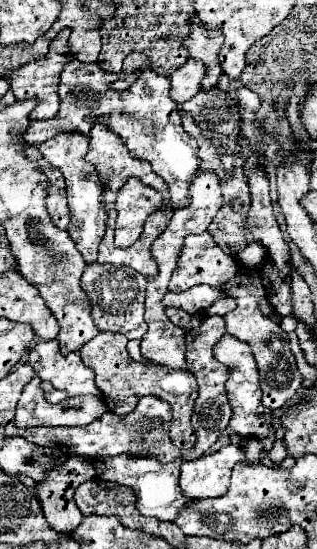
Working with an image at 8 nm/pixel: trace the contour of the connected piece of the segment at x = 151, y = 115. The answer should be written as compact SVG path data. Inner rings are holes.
M132 53L124 59L122 73L106 73L96 63L82 63L72 59L60 73L60 111L54 119L32 121L30 129L24 133L24 141L28 145L42 145L46 139L54 137L62 131L80 131L84 135L90 133L94 121L106 123L116 135L122 137L132 157L146 159L154 173L158 173L170 189L170 207L186 207L188 205L188 187L190 181L198 175L198 145L196 141L182 129L178 105L170 99L170 79L154 73L150 69L148 57L142 53ZM142 69L140 79L132 85L132 89L116 93L108 85L118 77L126 77L128 73Z

